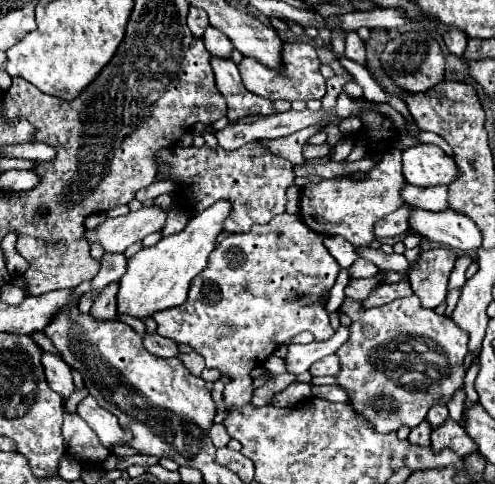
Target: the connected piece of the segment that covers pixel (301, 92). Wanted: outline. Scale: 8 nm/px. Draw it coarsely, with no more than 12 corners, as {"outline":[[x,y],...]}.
{"outline":[[285,43],[285,75],[243,59],[243,85],[267,99],[323,99],[309,43]]}

